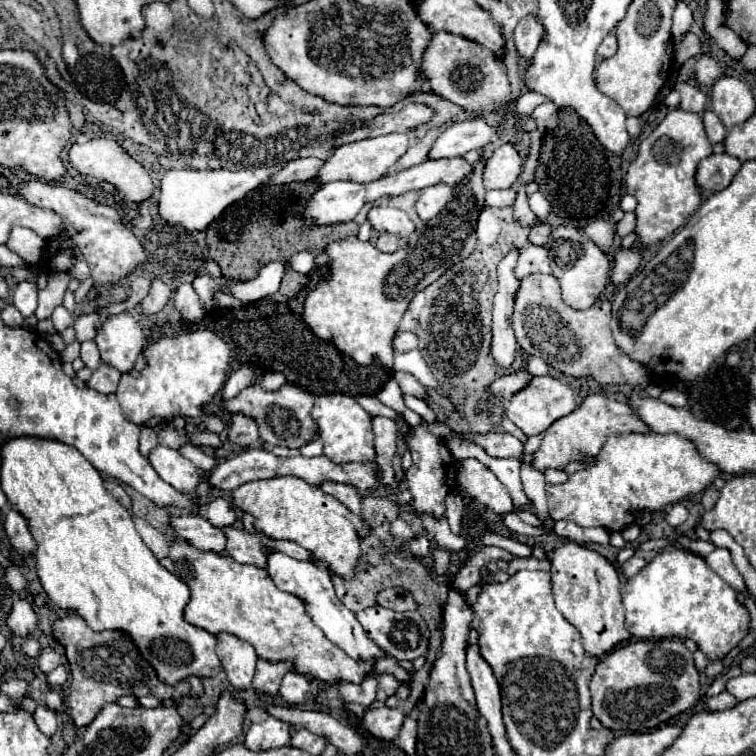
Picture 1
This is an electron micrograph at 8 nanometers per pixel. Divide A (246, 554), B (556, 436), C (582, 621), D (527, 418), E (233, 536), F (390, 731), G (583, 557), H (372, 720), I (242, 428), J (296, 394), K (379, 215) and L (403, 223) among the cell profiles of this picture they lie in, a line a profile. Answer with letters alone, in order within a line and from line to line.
A E
B
C G
D
F H
I
J
K L

